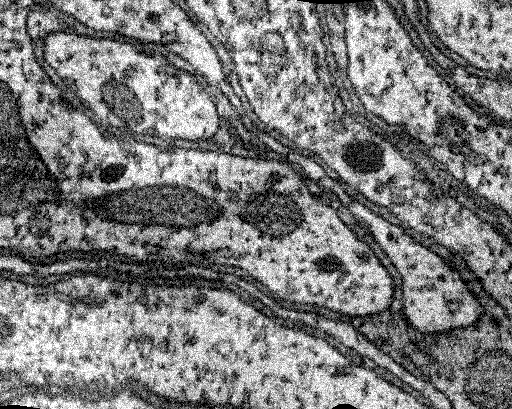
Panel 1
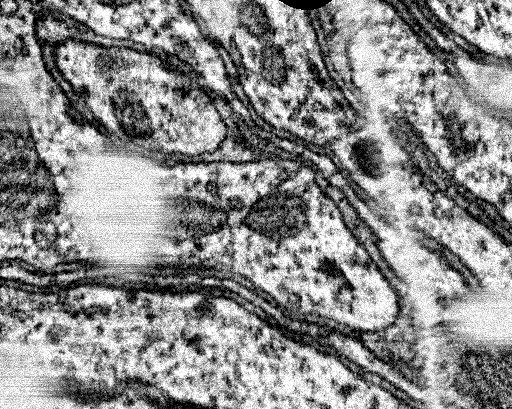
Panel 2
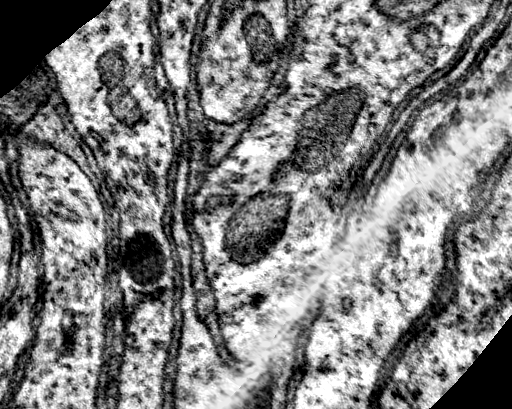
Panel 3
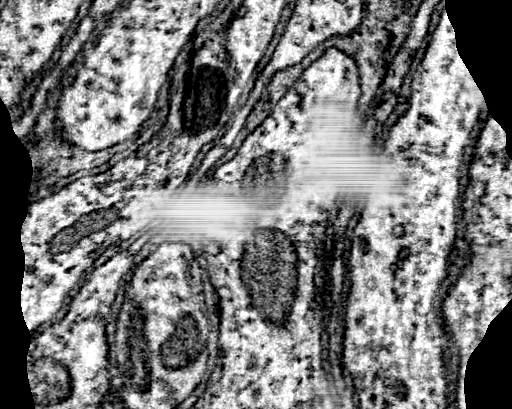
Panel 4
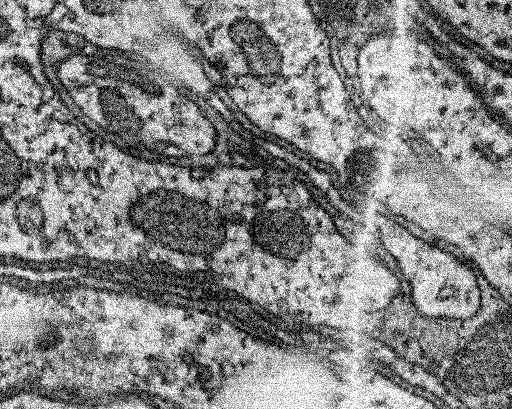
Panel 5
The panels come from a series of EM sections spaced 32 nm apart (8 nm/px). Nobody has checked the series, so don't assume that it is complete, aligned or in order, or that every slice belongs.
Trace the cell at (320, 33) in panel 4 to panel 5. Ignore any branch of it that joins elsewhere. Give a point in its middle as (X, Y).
(440, 286)

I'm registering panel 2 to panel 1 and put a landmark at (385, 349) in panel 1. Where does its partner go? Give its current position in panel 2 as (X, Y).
(392, 364)

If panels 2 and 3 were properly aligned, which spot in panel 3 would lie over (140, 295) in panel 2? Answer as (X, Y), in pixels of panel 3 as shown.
(404, 150)

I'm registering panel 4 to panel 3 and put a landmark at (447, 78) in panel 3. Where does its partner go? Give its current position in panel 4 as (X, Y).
(342, 393)

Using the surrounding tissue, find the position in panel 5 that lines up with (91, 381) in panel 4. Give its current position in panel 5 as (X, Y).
(97, 30)

